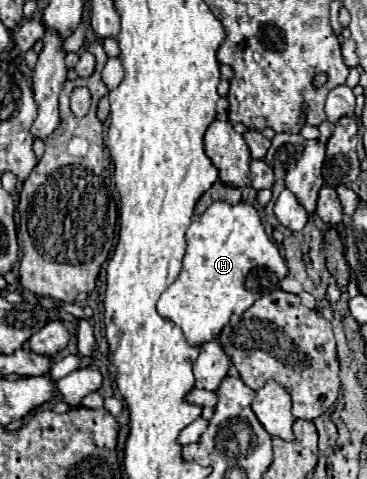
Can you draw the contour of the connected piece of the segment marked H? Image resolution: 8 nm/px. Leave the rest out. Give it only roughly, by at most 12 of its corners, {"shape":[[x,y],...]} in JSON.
{"shape":[[212,202],[158,300],[214,340],[288,266],[252,204]]}

